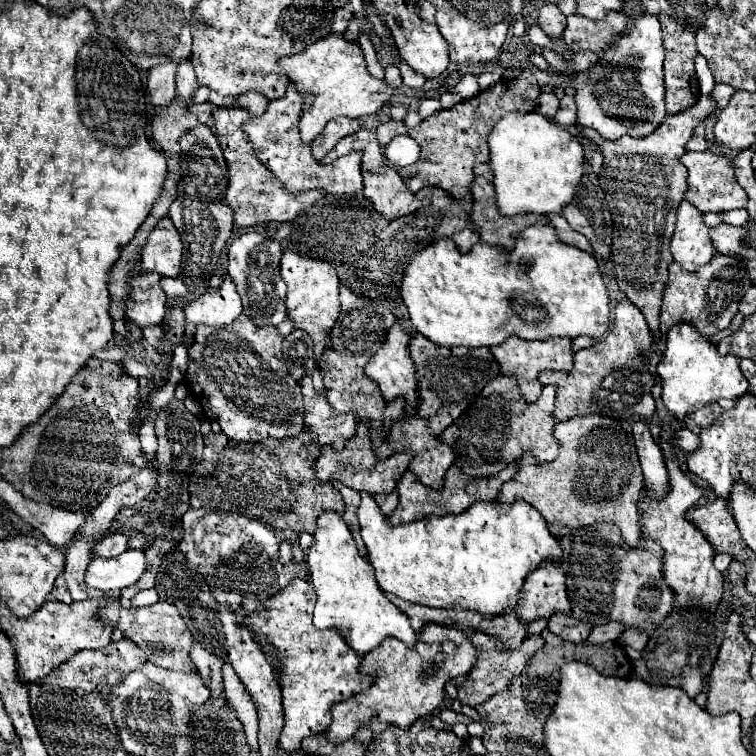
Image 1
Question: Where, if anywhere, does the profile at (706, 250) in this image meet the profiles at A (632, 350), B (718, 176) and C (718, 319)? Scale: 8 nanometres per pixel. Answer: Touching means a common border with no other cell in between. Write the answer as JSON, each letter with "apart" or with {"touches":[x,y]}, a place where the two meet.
{"A":"apart","B":{"touches":[694,205]},"C":{"touches":[697,267]}}

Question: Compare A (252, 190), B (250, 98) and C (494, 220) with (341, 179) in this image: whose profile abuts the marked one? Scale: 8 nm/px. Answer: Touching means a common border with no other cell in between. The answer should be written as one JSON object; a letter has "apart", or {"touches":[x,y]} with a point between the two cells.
{"A":{"touches":[269,169]},"B":{"touches":[264,112]},"C":"apart"}

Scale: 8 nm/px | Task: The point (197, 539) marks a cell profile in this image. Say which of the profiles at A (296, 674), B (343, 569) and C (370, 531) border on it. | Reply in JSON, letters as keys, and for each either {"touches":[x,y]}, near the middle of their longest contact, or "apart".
{"A":{"touches":[285,587]},"B":{"touches":[307,565]},"C":"apart"}

